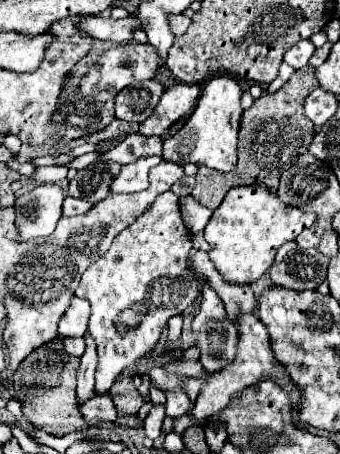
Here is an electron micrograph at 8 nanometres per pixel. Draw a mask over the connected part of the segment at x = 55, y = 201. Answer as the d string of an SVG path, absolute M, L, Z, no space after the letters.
M40 184L32 192L16 198L16 226L22 240L48 236L62 216L66 194L58 184Z

